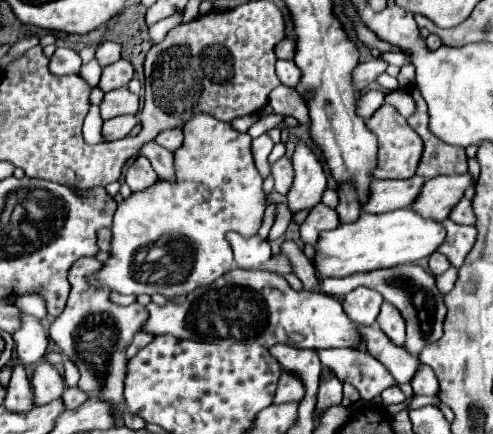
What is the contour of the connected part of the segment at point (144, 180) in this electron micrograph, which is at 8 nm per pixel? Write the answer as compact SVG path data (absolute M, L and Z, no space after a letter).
M139 156L139 158L129 166L125 180L127 180L127 184L129 184L129 188L131 188L133 192L143 192L143 190L155 186L159 178L157 178L157 174L153 172L149 160L147 160L145 156Z

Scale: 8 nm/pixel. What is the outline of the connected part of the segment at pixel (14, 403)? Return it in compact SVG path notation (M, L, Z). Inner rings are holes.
M23 366L13 368L13 376L7 387L7 394L3 405L13 412L29 412L35 408L33 400L33 388L27 378L27 372Z

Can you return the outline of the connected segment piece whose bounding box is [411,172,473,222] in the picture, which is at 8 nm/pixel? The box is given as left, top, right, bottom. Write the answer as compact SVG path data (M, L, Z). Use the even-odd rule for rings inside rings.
M469 172L435 176L425 182L421 196L413 202L411 208L417 208L421 216L433 216L435 220L443 222L469 186L473 186L473 176Z

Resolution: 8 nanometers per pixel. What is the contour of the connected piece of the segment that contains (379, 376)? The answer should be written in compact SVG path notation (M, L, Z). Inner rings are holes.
M353 348L319 350L321 364L333 368L341 382L353 384L365 402L371 402L385 388L397 386L395 378L369 352Z

